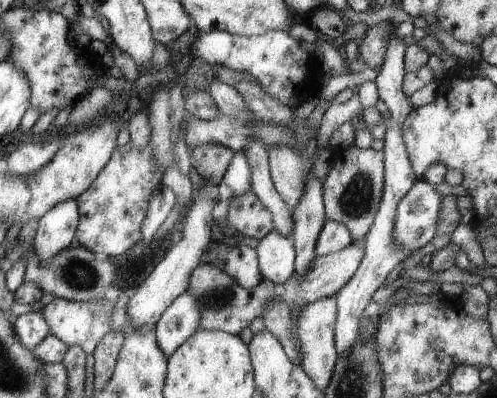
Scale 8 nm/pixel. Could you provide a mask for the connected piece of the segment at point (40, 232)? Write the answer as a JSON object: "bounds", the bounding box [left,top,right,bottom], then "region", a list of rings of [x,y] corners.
{"bounds":[32,200,80,267],"region":[[[70,200],[50,209],[39,220],[32,247],[41,267],[75,244],[80,218],[77,202]]]}

